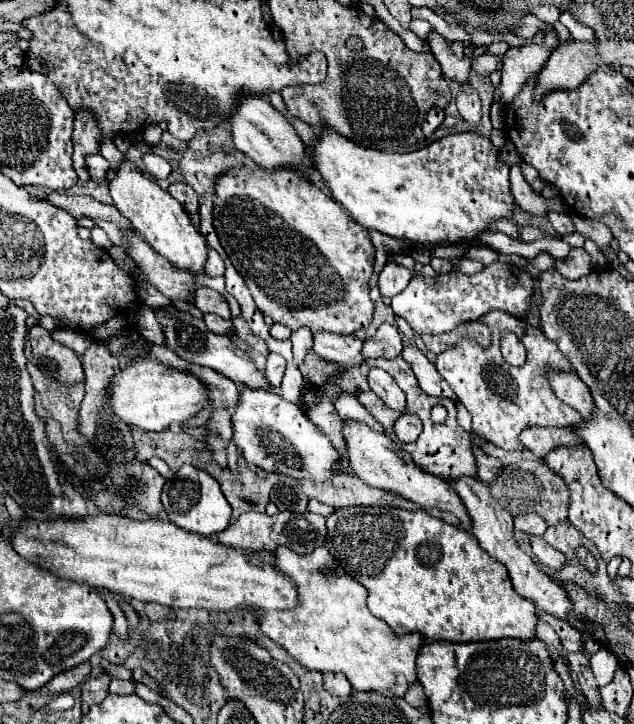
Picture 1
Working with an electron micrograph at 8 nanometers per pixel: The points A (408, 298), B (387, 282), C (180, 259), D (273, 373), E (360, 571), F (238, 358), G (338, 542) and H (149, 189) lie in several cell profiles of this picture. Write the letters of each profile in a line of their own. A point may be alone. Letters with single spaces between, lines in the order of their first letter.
A
B
C H
D
E G
F

